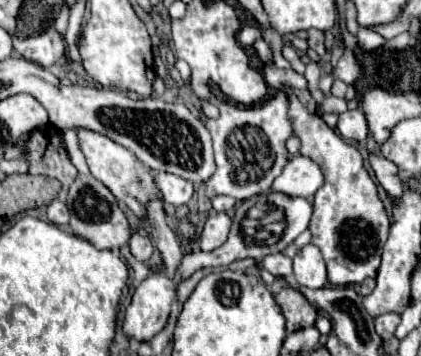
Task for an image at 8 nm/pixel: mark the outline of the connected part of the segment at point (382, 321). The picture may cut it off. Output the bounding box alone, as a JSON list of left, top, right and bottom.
[375,313,401,339]

